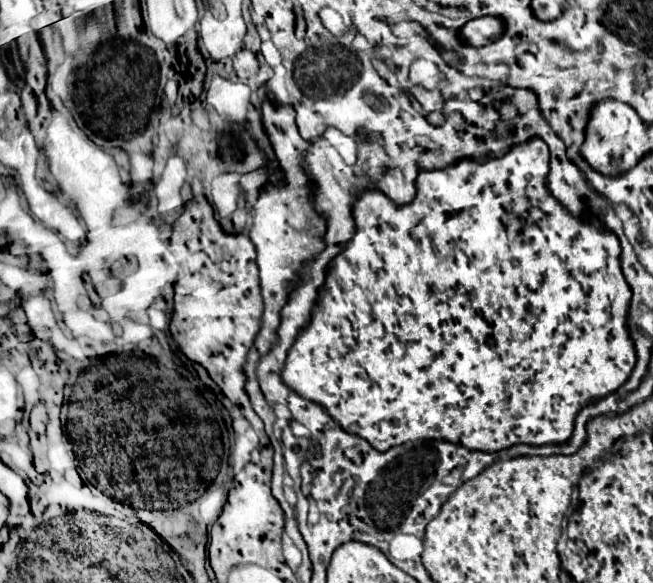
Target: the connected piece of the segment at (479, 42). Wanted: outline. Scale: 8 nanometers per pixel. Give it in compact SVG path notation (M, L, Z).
M482 16L476 20L470 20L466 26L458 30L458 36L468 46L484 46L494 40L498 40L504 32L504 24L496 16Z

